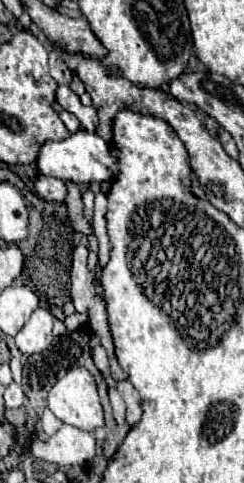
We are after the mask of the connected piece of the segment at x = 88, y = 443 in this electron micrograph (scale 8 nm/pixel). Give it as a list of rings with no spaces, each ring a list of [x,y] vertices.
[[[63,424],[47,442],[31,446],[31,454],[57,466],[83,466],[95,456],[95,438],[85,430]]]

